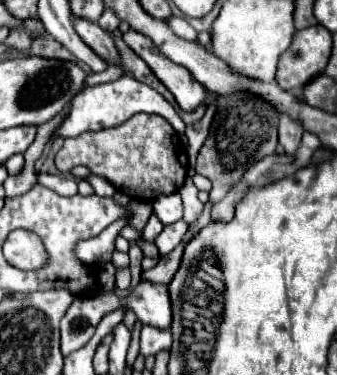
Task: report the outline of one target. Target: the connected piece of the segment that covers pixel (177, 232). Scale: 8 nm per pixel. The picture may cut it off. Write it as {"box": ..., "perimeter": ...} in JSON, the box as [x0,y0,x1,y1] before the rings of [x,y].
{"box":[155,220,187,256],"perimeter":[[[179,220],[179,222],[171,224],[171,226],[165,226],[163,232],[155,238],[155,244],[159,248],[159,254],[161,256],[169,254],[183,240],[185,234],[187,234],[187,224],[183,220]]]}

